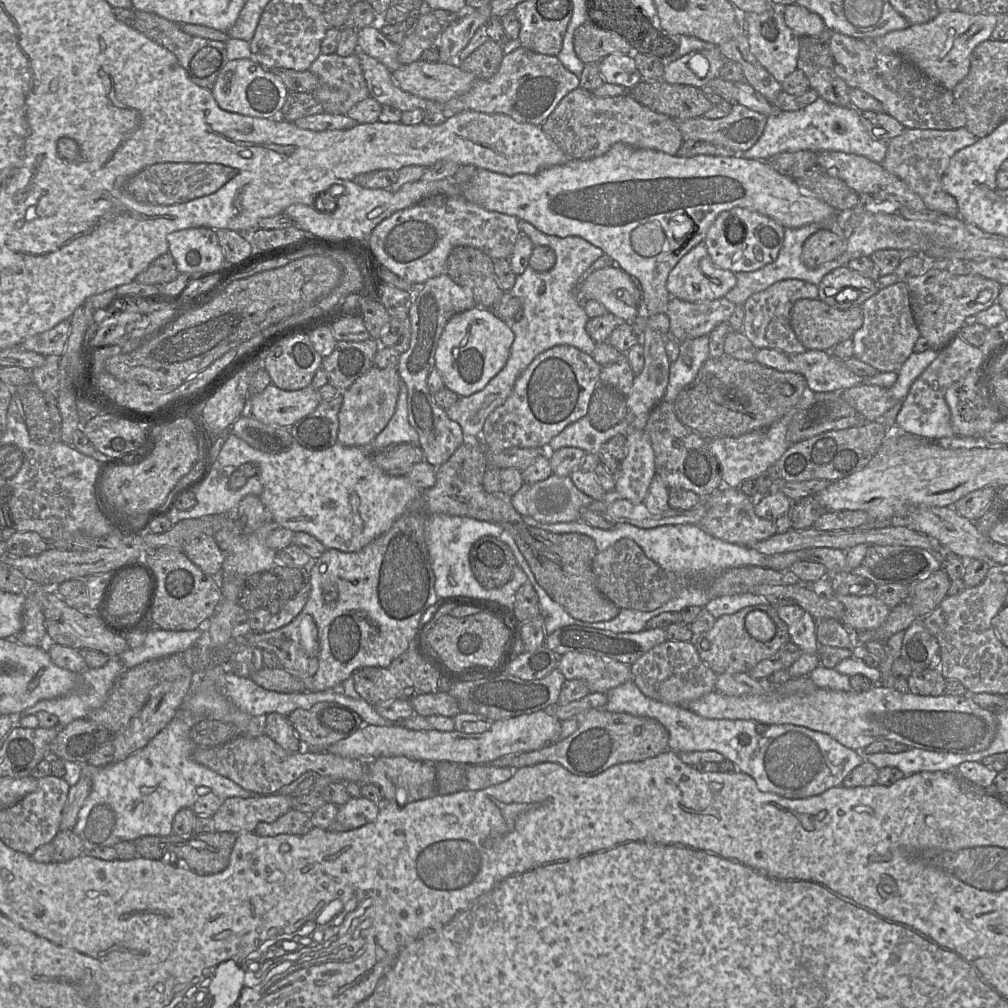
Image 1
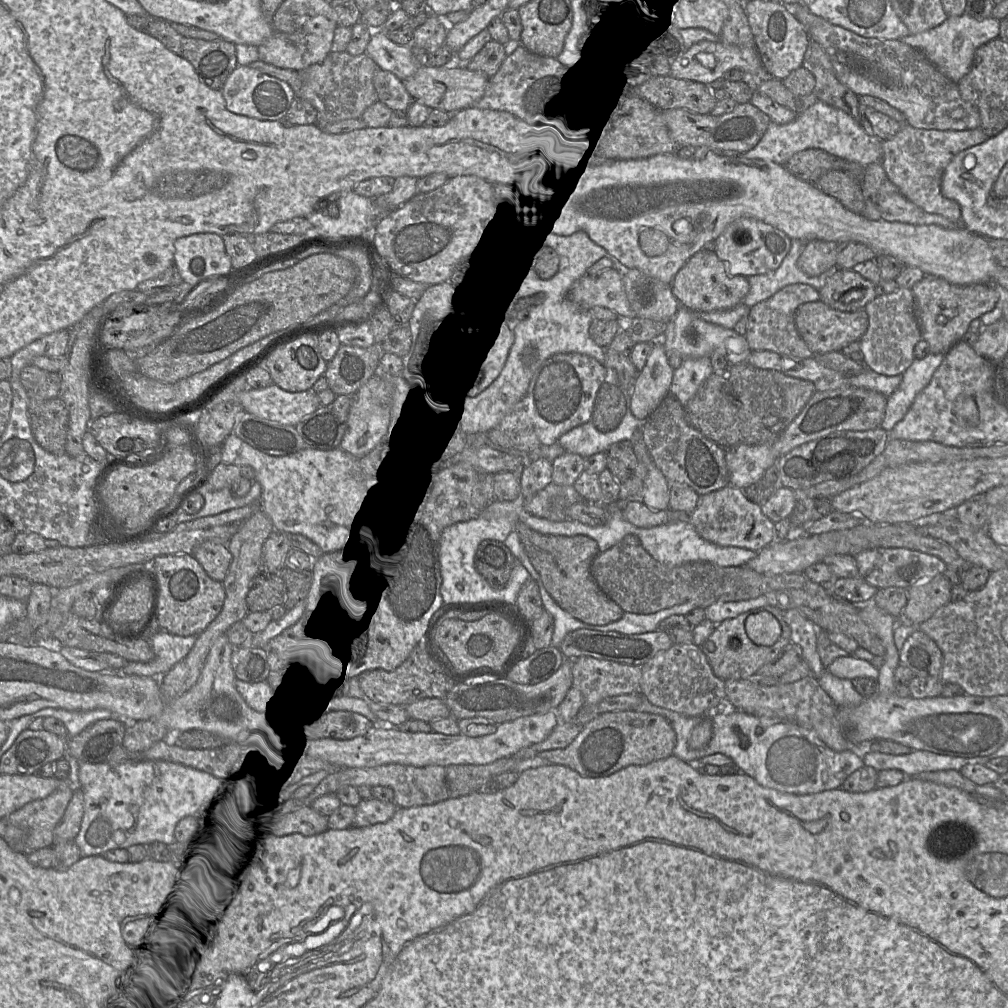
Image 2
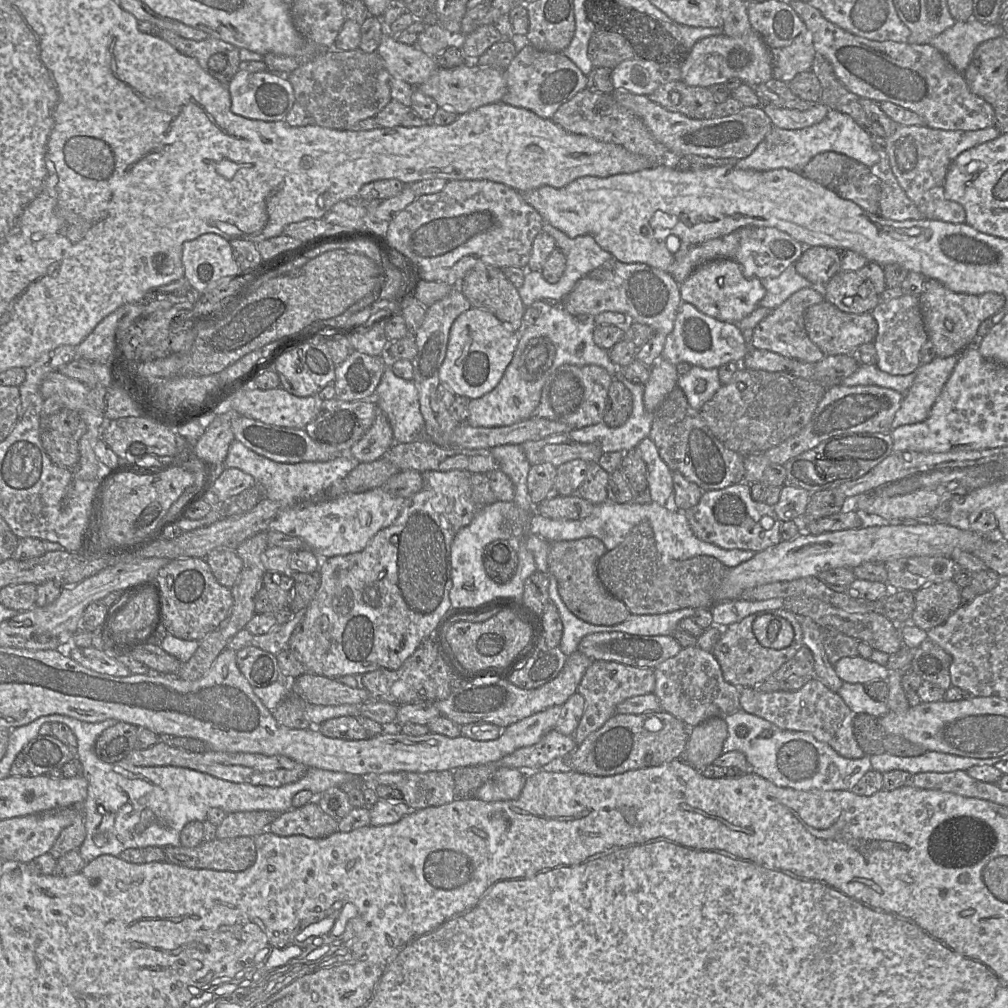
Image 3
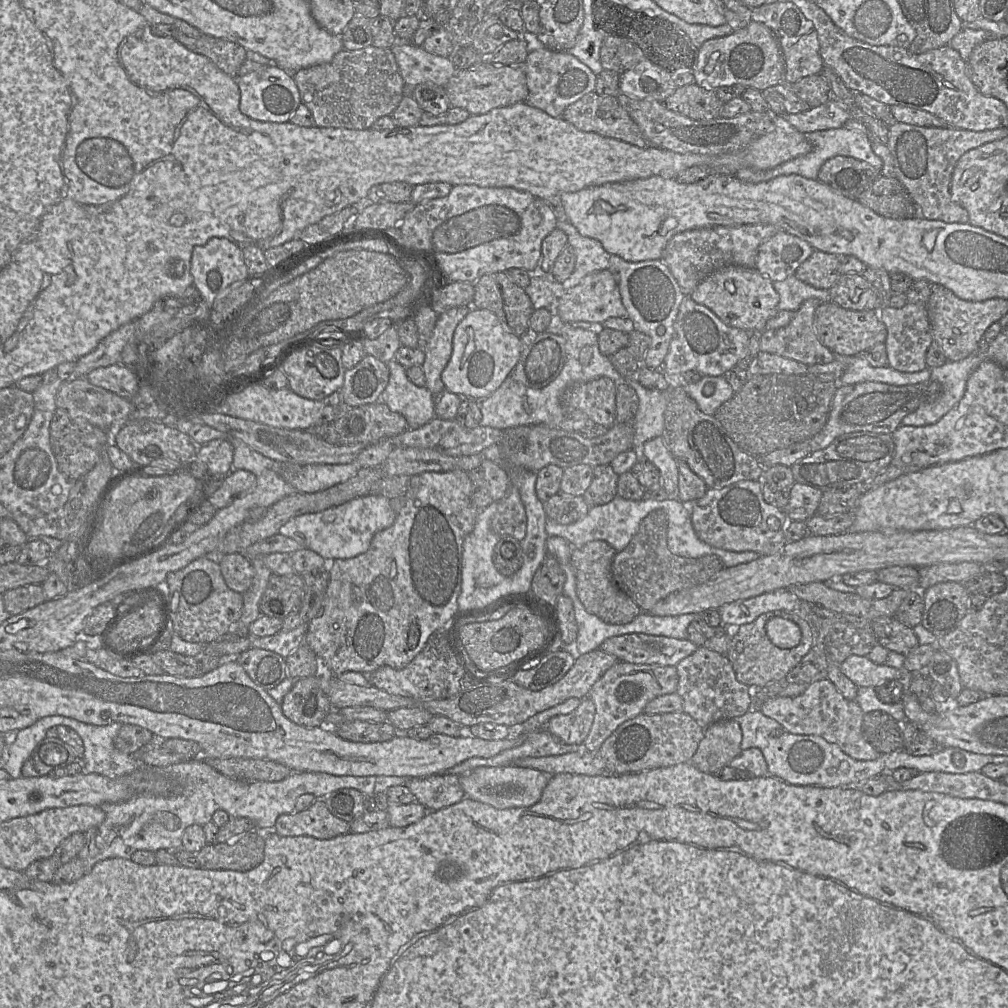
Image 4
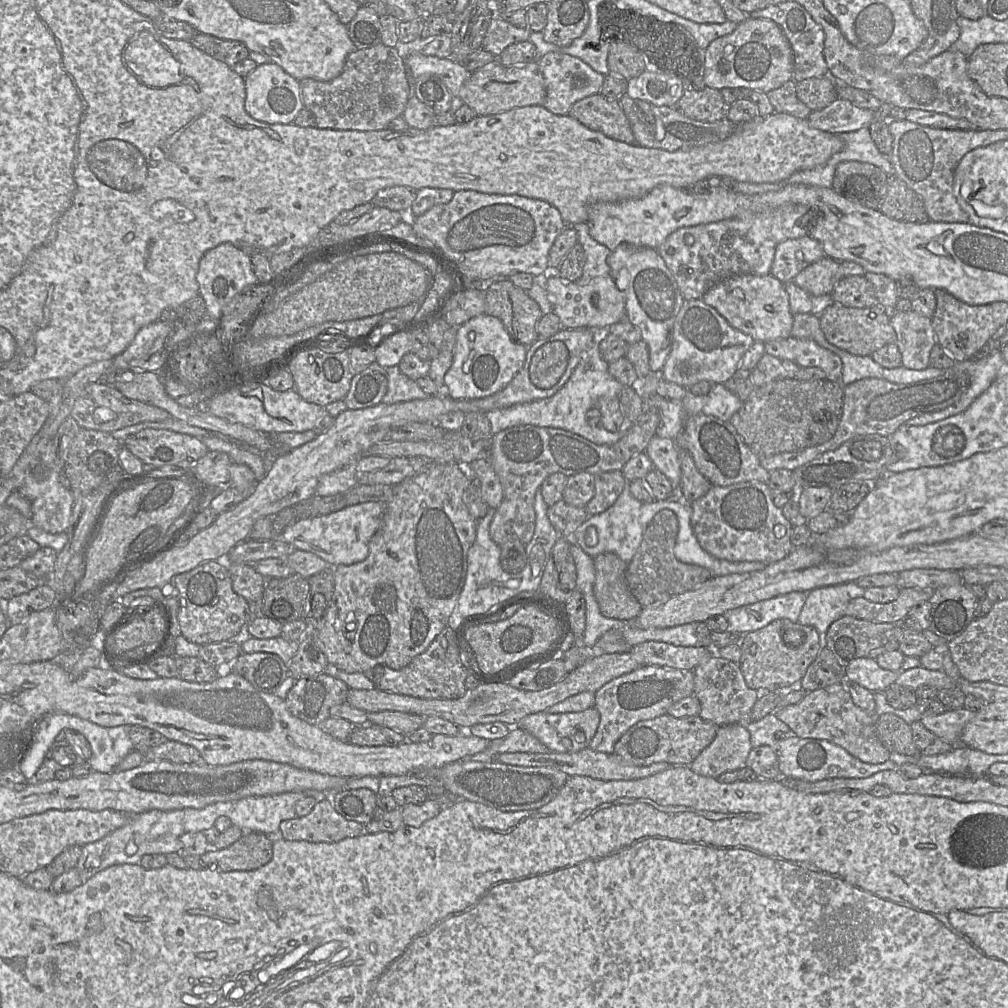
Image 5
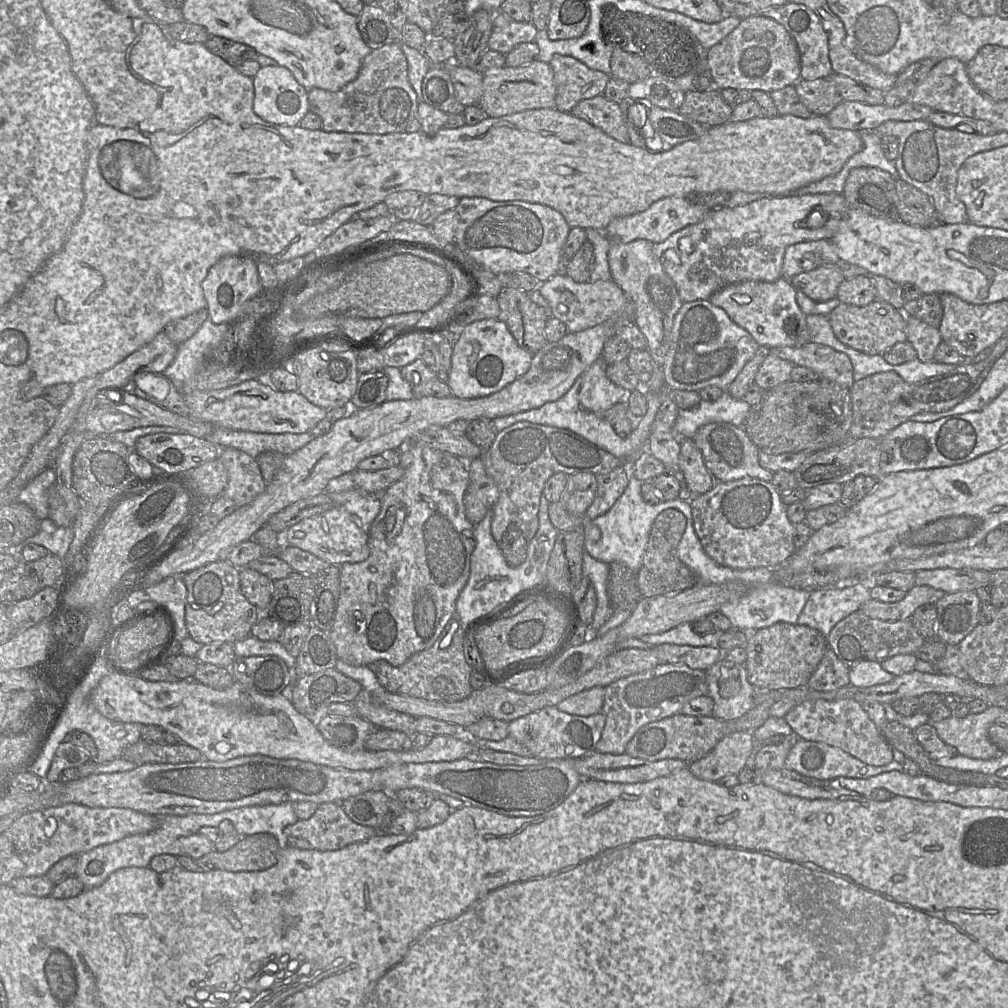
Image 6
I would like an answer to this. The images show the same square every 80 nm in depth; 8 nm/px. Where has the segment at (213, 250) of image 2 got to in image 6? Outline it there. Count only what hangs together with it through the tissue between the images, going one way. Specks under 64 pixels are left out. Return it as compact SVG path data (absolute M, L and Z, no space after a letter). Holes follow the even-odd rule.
M225 256L210 268L202 289L207 301L208 319L214 324L232 324L241 314L243 305L263 291L257 262L248 257Z

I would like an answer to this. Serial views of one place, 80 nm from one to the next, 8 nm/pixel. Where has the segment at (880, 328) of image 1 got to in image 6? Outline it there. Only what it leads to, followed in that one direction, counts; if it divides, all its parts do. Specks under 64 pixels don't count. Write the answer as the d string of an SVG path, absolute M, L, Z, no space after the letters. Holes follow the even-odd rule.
M915 316L906 317L907 341L914 347L917 359L927 363L934 360L936 348L942 342L939 330Z

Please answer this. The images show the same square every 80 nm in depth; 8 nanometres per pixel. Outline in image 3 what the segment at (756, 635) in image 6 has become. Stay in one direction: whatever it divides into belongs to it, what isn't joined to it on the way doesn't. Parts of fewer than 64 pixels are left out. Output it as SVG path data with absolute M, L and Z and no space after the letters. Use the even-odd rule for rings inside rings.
M785 609L765 610L749 615L738 623L731 624L721 634L721 638L713 647L711 653L721 666L724 679L738 688L755 688L765 680L771 678L784 663L791 660L798 650L804 646L802 627L796 618L796 614ZM763 615L776 615L787 620L794 629L794 640L790 646L776 650L763 647L755 637L752 624L754 620Z

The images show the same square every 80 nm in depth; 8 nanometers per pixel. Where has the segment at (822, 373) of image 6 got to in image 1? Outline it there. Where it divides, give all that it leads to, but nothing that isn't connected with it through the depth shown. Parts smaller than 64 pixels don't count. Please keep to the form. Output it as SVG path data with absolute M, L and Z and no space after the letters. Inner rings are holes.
M800 279L778 281L765 290L751 295L743 304L744 322L742 333L757 349L769 348L786 353L798 354L807 349L798 340L790 323L790 313L794 303L799 299L817 299L818 286Z

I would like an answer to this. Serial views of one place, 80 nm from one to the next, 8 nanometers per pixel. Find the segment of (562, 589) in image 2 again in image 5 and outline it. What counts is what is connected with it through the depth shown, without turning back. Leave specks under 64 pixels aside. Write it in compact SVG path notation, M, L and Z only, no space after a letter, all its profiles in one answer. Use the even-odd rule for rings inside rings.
M614 553L593 558L595 566L594 595L601 613L623 621L634 621L642 606L626 581L627 564Z

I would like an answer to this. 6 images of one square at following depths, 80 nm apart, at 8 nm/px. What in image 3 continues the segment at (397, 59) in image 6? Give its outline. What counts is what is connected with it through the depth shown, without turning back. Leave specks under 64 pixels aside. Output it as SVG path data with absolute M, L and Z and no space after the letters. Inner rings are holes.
M329 49L318 53L288 75L295 100L313 117L314 123L330 129L347 129L361 120L372 118L391 100L391 75L379 54L360 49Z

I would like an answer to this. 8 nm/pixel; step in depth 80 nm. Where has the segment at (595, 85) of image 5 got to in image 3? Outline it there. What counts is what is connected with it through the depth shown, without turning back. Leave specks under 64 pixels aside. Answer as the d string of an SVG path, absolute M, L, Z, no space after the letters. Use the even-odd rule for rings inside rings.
M526 45L504 70L507 92L502 102L532 111L544 119L551 119L558 108L578 92L587 88L587 75L562 52L546 52Z

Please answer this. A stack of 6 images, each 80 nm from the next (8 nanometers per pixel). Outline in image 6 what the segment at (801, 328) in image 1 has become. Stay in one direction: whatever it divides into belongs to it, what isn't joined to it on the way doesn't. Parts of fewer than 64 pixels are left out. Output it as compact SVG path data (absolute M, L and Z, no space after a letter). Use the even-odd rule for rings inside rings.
M875 299L866 306L840 303L827 316L836 337L845 345L870 355L881 355L898 342L907 341L906 315L885 301Z

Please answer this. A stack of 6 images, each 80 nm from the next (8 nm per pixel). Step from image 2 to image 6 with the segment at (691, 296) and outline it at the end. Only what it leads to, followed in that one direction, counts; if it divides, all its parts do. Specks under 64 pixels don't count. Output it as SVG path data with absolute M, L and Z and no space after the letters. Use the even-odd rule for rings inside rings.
M782 277L774 282L748 280L725 286L709 301L722 308L733 322L749 332L760 346L796 347L810 342L806 317L796 300L797 289Z

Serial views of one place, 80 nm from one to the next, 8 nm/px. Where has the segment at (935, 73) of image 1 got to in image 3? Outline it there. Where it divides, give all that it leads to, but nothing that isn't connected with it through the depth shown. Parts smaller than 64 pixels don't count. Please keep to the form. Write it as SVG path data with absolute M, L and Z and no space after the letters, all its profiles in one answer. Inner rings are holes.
M974 18L956 23L930 41L954 68L963 73L975 49L983 42L1003 35L1000 23L982 23Z

